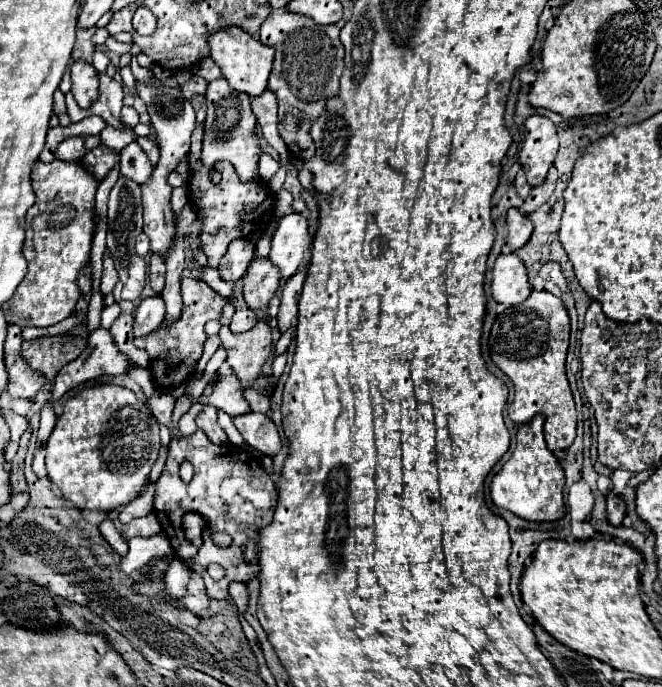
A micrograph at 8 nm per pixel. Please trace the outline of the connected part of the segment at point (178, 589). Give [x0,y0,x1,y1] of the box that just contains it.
[164,557,190,598]

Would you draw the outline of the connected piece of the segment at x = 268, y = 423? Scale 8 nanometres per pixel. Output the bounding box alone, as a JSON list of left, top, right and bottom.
[232,413,282,457]

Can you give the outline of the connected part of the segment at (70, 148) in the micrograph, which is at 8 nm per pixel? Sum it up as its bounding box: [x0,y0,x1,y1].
[56,137,84,161]

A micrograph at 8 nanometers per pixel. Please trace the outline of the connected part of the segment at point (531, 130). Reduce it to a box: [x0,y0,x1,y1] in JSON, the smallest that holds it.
[518,115,558,185]

